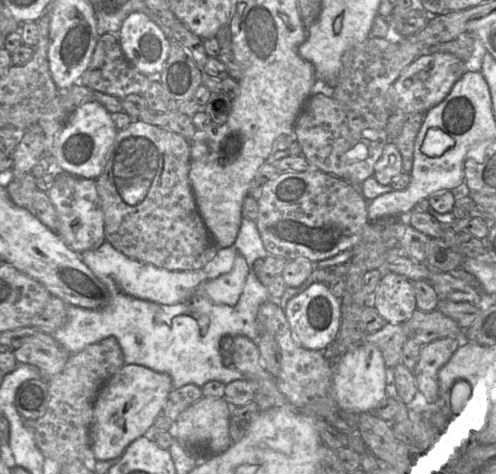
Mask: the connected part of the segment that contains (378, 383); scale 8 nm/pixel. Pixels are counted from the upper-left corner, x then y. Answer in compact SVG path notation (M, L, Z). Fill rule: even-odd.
M361 343L352 348L342 359L335 376L335 400L346 412L372 413L387 403L387 367L380 350L371 343Z

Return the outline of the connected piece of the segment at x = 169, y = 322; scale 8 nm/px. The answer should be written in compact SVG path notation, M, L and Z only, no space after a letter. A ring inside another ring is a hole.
M243 217L234 244L219 248L211 261L196 270L174 271L159 268L124 255L106 240L98 248L78 254L107 287L110 299L108 304L100 310L67 305L65 323L51 334L67 352L77 353L90 344L107 337L114 337L120 345L125 364L137 364L169 374L174 389L186 384L202 387L211 380L226 385L235 380L246 379L236 368L226 367L222 363L220 339L225 335L231 337L241 335L257 341L261 335L257 315L259 307L269 300L269 293L257 278L253 264L259 258L264 259L268 252L263 245L255 221Z

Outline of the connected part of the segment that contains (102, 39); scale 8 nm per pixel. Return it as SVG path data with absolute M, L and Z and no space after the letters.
M105 33L98 37L92 60L78 82L122 99L129 94L142 95L149 87L150 80L126 59L119 37Z

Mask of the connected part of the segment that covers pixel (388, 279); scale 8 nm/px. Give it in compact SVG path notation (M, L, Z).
M386 272L373 297L373 306L386 324L403 325L417 310L413 283L403 276Z

